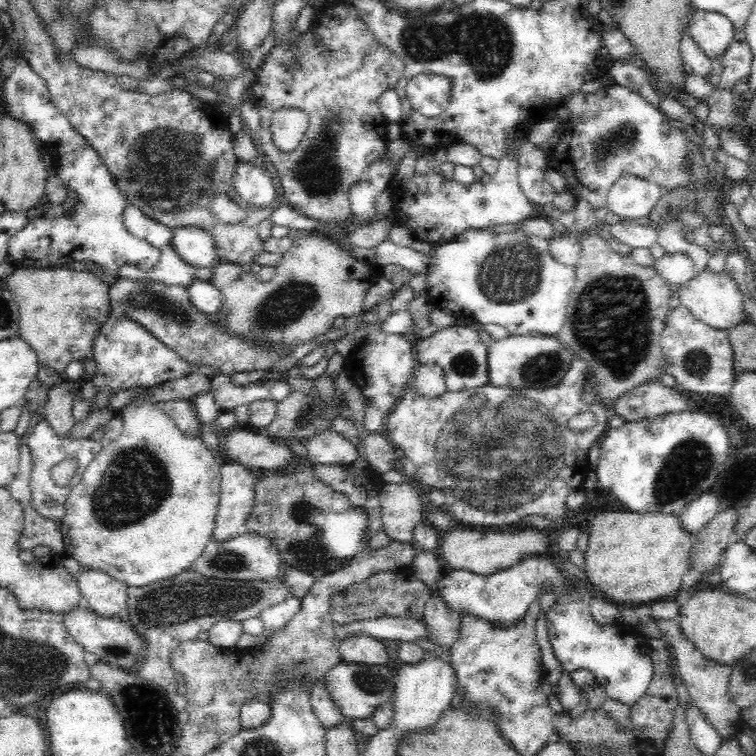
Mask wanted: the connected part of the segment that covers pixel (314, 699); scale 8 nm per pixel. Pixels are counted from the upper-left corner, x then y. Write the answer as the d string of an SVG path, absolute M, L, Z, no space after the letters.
M320 678L318 684L314 686L314 690L310 692L310 704L312 710L318 718L318 722L324 726L326 732L334 730L336 726L342 726L342 722L346 720L346 716L338 710L338 706L332 702L328 688L324 686L324 680Z

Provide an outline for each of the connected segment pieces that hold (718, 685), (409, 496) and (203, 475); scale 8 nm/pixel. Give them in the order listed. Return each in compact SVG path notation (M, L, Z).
M670 618L670 620L656 620L654 622L656 628L660 630L660 634L670 642L670 646L676 652L676 658L680 662L680 676L684 680L684 686L688 690L690 700L702 710L702 714L706 714L708 722L712 722L712 726L722 734L722 738L730 738L736 736L736 724L740 718L742 708L736 706L730 698L728 692L728 676L732 672L732 664L718 664L714 660L704 658L704 654L696 648L696 644L692 640L688 640L680 628L680 620L678 618Z
M404 480L402 484L384 484L380 502L386 534L394 542L414 544L414 530L426 522L426 514L424 502L412 486L412 480Z
M134 394L118 414L124 420L124 432L118 440L104 444L100 456L84 470L80 484L72 488L60 532L66 544L64 556L72 556L80 566L104 570L114 580L132 588L178 576L190 570L204 554L216 530L222 500L220 470L224 464L218 462L218 454L198 436L182 432L162 406L152 404L150 398Z

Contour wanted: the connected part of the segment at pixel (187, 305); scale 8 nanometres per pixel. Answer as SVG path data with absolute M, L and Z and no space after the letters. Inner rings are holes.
M118 278L116 284L110 288L110 302L114 312L112 320L120 314L130 316L132 320L140 322L140 326L148 328L148 332L152 332L160 342L164 342L164 346L172 348L188 364L220 368L224 374L232 376L234 372L266 370L282 360L276 354L262 352L242 338L230 338L218 332L214 326L214 318L198 314L198 310L192 306L188 288L184 286L166 286L160 282L134 282Z

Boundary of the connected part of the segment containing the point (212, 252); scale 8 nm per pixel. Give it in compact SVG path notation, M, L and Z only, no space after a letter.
M174 228L170 242L176 254L192 268L212 268L220 262L220 240L214 232L202 228Z

